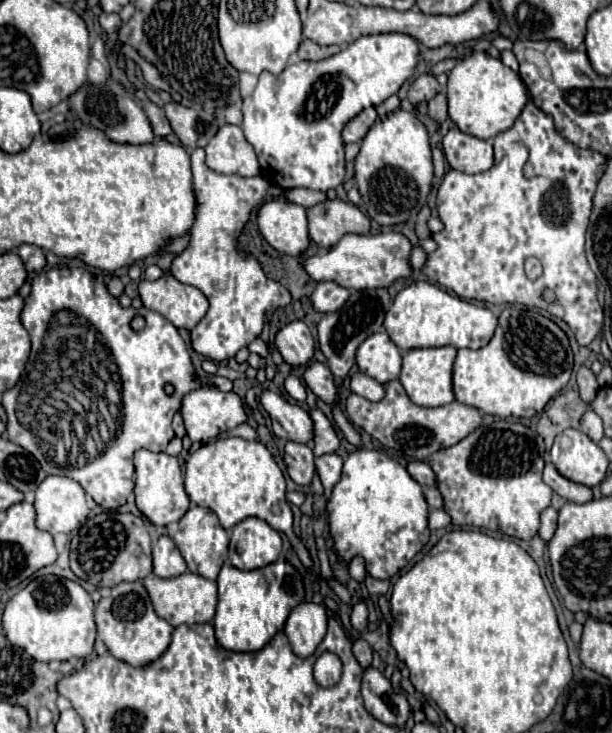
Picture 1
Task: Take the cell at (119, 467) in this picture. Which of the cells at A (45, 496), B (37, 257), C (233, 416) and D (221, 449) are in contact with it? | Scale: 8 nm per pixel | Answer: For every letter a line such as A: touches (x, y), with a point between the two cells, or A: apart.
A: touches (73, 480)
B: touches (39, 272)
C: touches (185, 394)
D: apart

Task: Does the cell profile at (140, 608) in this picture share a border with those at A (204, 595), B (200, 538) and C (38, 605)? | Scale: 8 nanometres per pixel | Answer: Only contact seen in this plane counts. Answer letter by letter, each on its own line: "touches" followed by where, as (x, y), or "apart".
A: touches (153, 606)
B: apart
C: touches (94, 620)

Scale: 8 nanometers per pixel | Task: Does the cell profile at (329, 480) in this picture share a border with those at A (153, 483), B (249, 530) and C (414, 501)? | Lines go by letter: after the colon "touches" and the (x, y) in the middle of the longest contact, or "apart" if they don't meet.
A: apart
B: apart
C: touches (337, 481)

